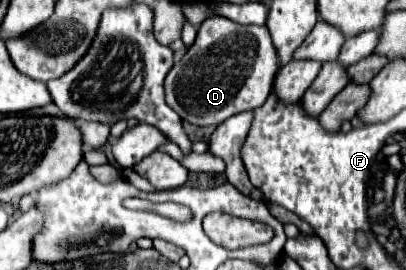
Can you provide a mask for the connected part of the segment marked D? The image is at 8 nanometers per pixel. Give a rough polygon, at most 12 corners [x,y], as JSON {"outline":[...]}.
{"outline":[[201,22],[169,70],[181,120],[259,108],[277,52],[265,26]]}

